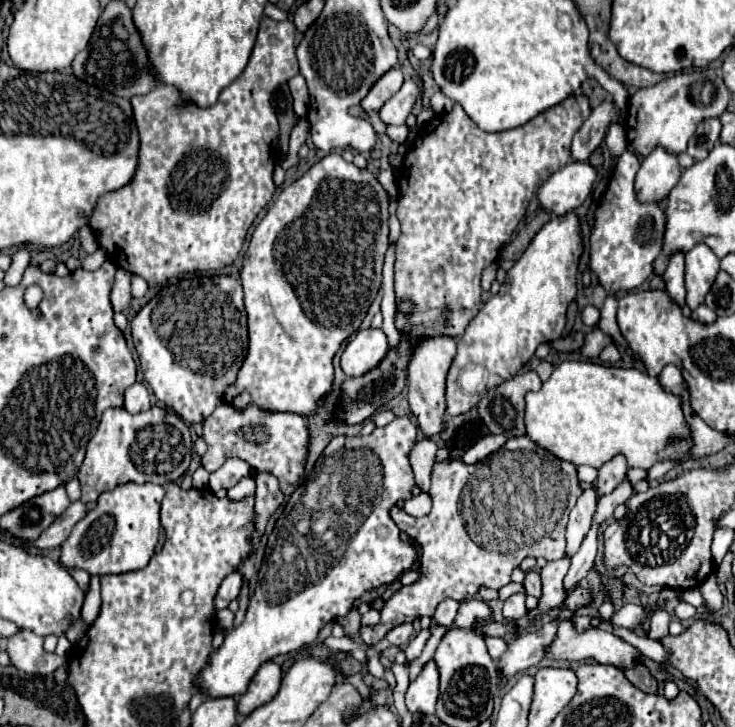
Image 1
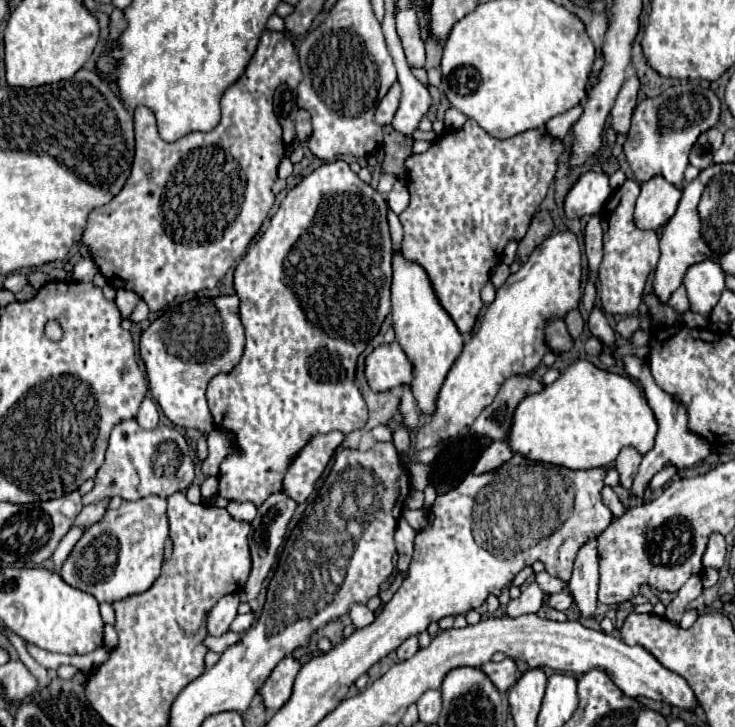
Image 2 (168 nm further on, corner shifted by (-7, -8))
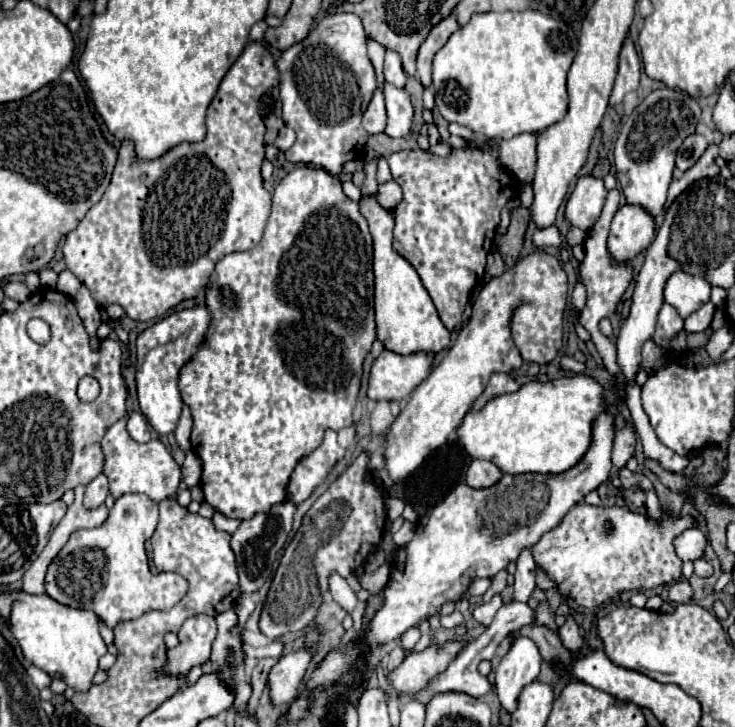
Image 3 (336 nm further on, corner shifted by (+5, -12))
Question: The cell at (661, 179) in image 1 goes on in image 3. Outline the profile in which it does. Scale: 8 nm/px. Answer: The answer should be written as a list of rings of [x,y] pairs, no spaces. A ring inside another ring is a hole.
[[[622,206],[610,226],[608,252],[614,264],[630,262],[644,252],[654,238],[654,220],[640,206]]]

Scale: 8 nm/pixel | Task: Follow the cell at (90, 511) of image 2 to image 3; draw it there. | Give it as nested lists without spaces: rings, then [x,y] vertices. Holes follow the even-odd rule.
[[[104,474],[96,476],[88,486],[84,494],[84,506],[86,508],[98,508],[108,494],[108,478]]]

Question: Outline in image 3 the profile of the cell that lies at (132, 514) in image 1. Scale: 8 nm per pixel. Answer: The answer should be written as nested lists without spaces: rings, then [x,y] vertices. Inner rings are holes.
[[[124,494],[116,500],[114,508],[110,510],[108,522],[96,530],[76,530],[60,554],[52,560],[46,572],[46,594],[70,608],[84,608],[92,610],[100,622],[108,628],[114,628],[120,622],[140,618],[148,610],[170,610],[174,604],[182,600],[188,590],[188,582],[178,574],[150,574],[148,558],[146,558],[146,540],[154,534],[158,524],[158,504],[144,494]]]

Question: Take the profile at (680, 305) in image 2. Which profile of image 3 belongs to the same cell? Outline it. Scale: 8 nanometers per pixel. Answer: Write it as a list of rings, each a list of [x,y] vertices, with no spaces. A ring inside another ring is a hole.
[[[664,304],[660,314],[658,314],[654,342],[662,348],[668,348],[670,340],[674,336],[678,336],[678,332],[682,332],[682,330],[684,330],[684,320],[680,318],[680,314],[670,304]]]

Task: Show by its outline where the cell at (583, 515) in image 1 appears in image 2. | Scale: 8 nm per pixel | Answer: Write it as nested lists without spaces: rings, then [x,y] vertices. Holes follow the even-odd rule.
[[[588,538],[574,560],[574,572],[568,582],[570,592],[576,596],[576,604],[582,616],[592,616],[598,602],[598,550],[596,538]]]

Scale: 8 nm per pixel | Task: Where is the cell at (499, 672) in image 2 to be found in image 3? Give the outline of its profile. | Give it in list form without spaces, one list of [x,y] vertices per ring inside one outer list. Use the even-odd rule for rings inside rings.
[[[472,642],[468,644],[466,652],[462,652],[444,672],[430,678],[416,694],[414,700],[420,704],[428,704],[434,694],[444,692],[464,692],[468,696],[480,698],[490,690],[490,684],[486,676],[478,674],[476,664],[476,652],[472,652]]]

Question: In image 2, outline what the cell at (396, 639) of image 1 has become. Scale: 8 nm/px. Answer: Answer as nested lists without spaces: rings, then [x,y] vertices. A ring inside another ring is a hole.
[[[410,636],[410,638],[404,640],[404,642],[398,646],[398,650],[396,650],[396,654],[398,654],[400,660],[412,658],[416,652],[418,652],[418,636]]]

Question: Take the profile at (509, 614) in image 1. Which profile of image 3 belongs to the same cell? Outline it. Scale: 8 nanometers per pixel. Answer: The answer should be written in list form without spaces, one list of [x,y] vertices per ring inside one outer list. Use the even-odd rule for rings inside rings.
[[[522,550],[516,560],[516,574],[514,574],[514,600],[528,602],[534,588],[536,588],[536,564],[532,558],[532,550]]]

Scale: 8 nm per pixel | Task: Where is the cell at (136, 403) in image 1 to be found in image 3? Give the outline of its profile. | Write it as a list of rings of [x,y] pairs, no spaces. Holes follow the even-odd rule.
[[[134,412],[128,420],[128,432],[136,442],[148,442],[150,440],[150,428],[146,418],[140,412]]]

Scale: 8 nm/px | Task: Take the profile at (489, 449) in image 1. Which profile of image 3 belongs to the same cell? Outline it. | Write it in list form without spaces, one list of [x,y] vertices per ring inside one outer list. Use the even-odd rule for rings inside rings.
[[[472,460],[468,474],[466,474],[466,484],[480,490],[480,488],[490,488],[502,478],[500,468],[496,464],[486,462],[486,460]]]

